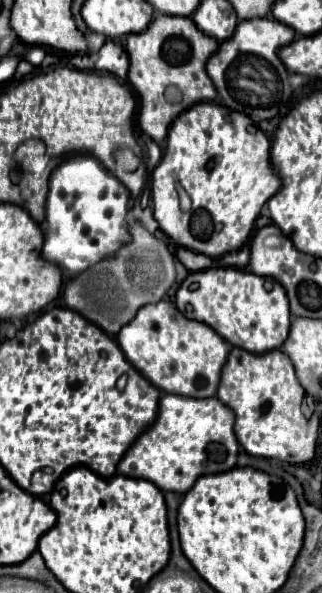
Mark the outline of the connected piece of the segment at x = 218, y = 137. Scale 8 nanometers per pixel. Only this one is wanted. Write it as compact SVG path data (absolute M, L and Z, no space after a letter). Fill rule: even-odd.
M203 101L183 111L167 133L165 155L153 169L153 211L159 229L167 233L177 245L189 247L209 257L219 257L243 247L245 239L255 227L261 207L277 193L279 187L281 181L269 161L269 139L265 133L259 127L255 131L255 123L247 115L235 113L211 101ZM179 189L191 197L191 213L183 213L179 209Z

